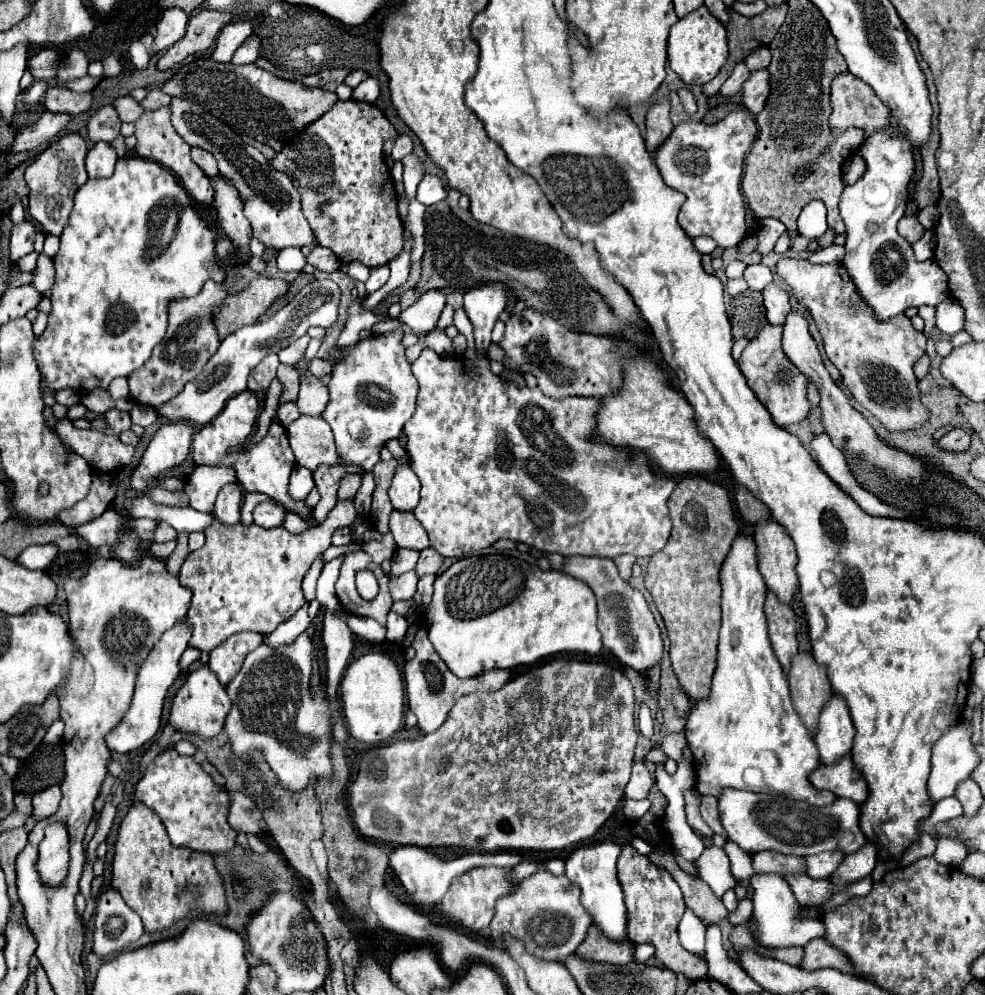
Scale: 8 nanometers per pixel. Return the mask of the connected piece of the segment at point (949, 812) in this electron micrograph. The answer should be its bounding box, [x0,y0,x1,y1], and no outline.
[924,797,962,835]

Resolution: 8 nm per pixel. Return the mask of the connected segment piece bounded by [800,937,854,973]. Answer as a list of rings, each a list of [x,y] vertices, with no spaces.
[[[822,937],[808,941],[808,945],[804,947],[804,957],[800,965],[802,969],[808,969],[808,971],[832,967],[842,973],[854,973],[848,959],[840,951],[836,951],[832,945],[828,945]]]

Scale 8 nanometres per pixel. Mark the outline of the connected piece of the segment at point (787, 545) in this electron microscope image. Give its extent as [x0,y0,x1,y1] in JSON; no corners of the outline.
[754,521,798,605]

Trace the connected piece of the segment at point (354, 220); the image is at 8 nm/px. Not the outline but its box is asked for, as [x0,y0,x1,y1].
[270,101,404,267]

